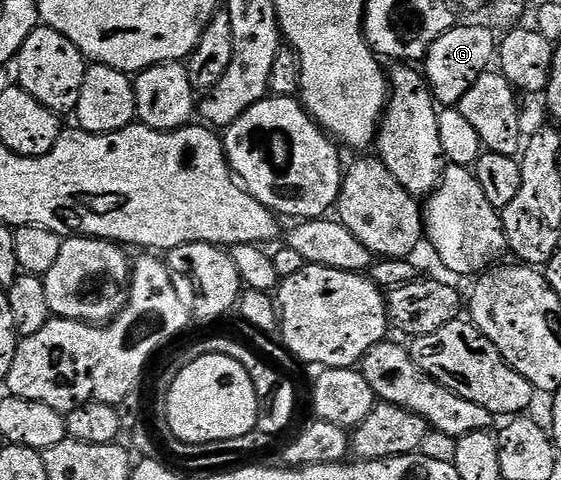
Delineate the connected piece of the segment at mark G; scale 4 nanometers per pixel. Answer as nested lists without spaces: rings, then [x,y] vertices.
[[[472,23],[456,24],[455,28],[445,31],[441,39],[433,43],[421,62],[421,73],[432,97],[440,106],[455,107],[459,100],[473,87],[482,74],[488,72],[490,63],[497,53],[497,37],[494,32],[482,29]]]

